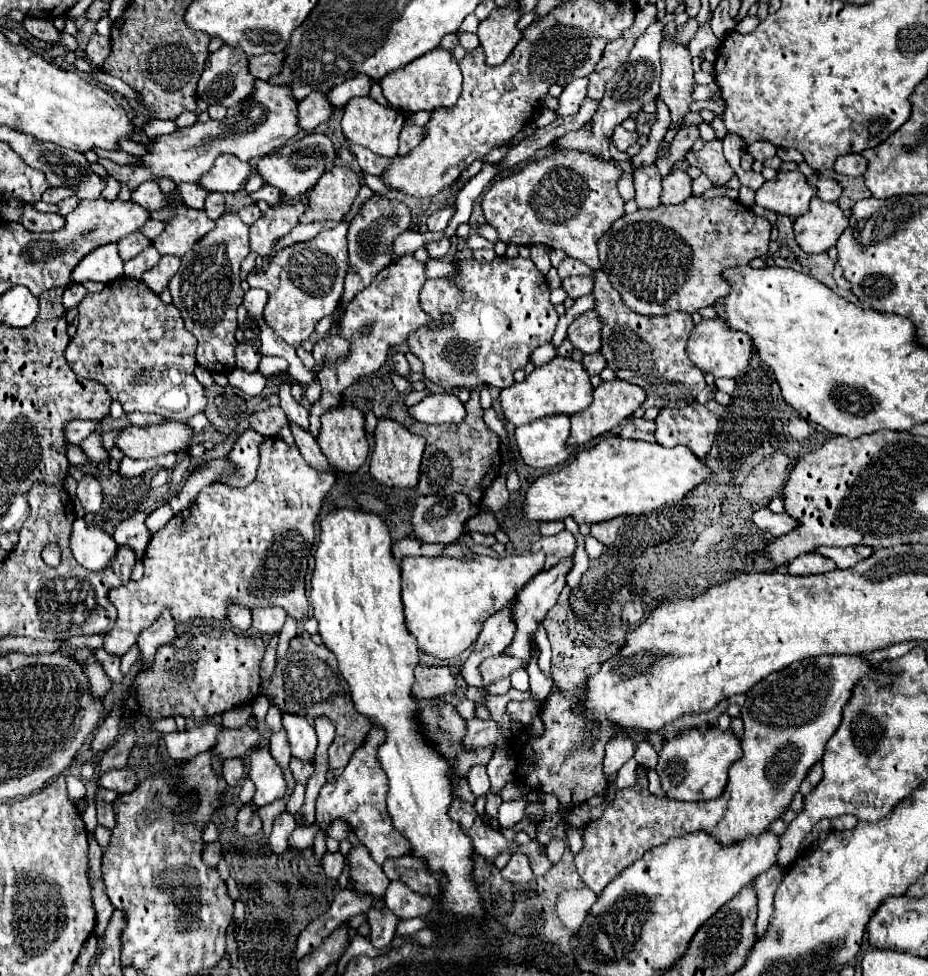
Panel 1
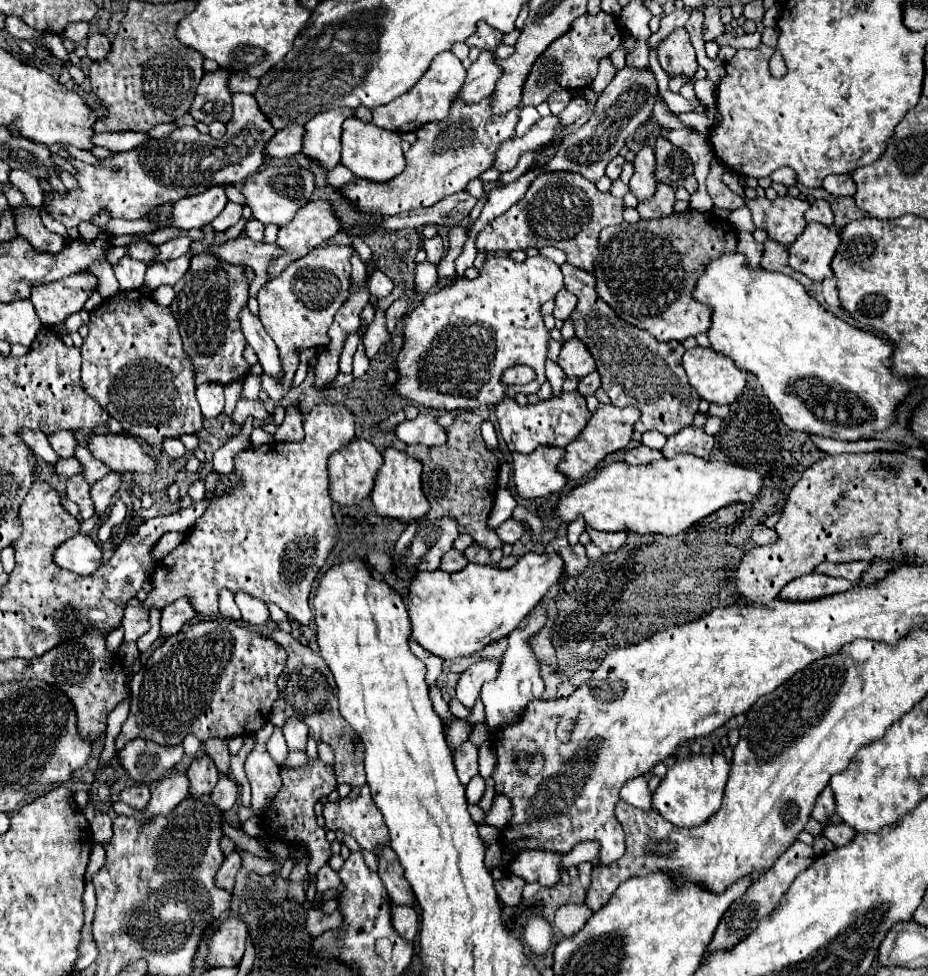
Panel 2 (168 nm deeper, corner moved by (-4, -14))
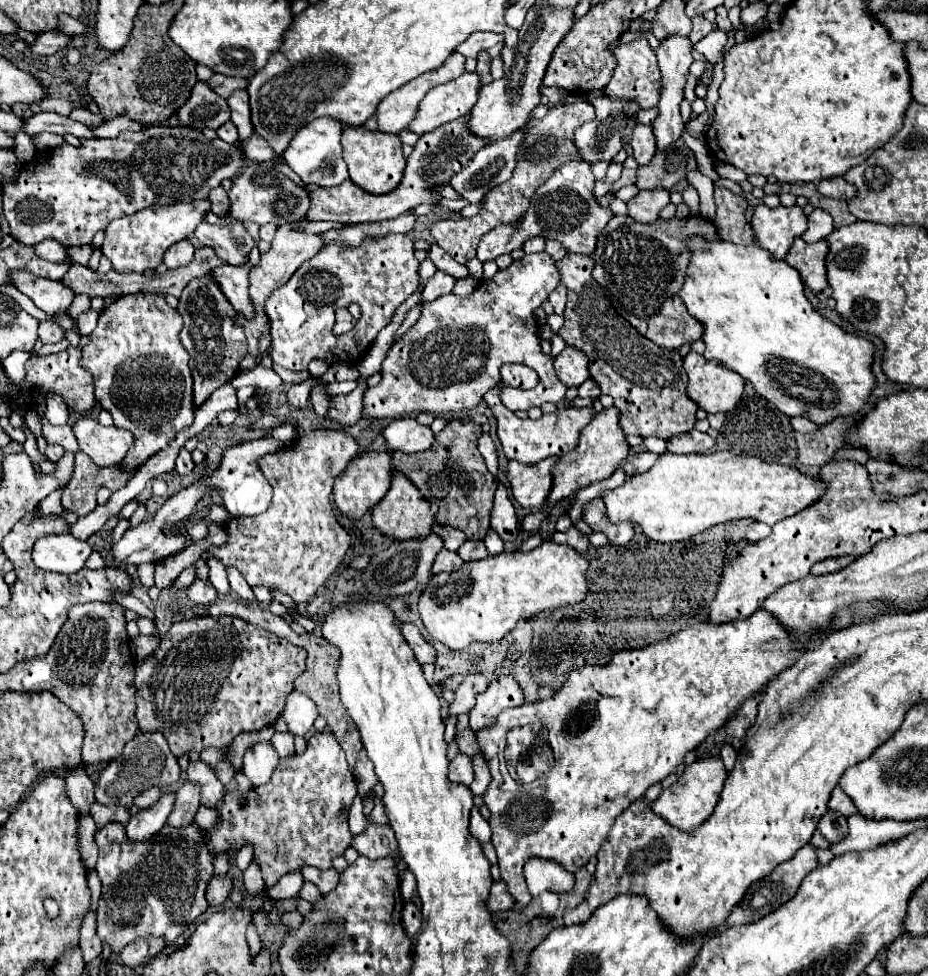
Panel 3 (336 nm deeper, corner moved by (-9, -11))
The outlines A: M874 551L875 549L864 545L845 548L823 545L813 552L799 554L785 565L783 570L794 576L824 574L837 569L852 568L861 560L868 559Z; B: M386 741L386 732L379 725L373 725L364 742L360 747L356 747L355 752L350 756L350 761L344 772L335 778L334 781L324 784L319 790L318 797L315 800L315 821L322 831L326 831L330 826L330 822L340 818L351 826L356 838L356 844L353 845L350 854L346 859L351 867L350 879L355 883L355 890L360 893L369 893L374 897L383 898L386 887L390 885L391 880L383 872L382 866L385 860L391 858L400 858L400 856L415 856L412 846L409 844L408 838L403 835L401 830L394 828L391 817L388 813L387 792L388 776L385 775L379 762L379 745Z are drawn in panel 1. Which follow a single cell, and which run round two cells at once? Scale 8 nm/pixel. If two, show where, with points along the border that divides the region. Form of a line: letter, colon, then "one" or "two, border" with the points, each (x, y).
A: two, border (815, 551), (828, 557), (837, 568)
B: two, border (357, 843), (360, 843), (367, 850), (370, 858), (381, 866)

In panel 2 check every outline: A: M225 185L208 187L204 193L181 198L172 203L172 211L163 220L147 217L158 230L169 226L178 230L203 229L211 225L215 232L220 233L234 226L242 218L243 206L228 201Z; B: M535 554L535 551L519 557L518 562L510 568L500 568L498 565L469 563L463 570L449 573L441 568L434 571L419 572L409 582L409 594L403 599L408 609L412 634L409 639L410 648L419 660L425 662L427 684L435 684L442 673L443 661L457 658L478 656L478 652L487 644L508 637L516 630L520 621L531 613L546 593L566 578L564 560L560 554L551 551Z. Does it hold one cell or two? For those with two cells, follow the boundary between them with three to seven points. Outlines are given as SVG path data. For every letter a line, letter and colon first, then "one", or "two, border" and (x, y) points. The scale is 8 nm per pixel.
A: two, border (228, 201), (209, 222), (210, 224)
B: two, border (411, 637), (426, 650), (437, 655), (442, 661)

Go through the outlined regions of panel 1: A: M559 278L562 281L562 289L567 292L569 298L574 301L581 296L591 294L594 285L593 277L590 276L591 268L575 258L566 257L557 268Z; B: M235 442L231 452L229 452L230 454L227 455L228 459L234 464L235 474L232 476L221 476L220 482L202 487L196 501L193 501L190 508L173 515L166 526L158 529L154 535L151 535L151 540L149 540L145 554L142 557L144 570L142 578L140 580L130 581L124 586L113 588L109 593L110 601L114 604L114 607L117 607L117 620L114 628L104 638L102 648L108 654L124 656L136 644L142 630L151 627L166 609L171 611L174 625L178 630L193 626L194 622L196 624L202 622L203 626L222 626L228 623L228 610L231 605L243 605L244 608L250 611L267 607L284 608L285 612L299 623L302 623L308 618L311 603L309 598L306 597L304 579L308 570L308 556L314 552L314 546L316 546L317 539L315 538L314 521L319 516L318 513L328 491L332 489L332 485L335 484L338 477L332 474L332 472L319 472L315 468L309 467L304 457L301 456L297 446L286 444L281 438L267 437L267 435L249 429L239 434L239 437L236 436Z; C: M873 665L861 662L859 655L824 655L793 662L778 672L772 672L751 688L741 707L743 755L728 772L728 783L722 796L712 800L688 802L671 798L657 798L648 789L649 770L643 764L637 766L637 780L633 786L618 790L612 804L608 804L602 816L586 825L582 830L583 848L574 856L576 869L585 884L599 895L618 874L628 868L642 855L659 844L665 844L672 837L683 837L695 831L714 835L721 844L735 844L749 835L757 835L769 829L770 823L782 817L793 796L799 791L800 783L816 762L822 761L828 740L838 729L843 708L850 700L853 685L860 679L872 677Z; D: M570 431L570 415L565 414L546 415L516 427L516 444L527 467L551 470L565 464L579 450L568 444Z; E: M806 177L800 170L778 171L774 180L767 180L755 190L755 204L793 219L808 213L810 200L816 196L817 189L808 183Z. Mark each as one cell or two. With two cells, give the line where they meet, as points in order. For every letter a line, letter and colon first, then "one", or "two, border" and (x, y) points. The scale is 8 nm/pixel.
A: two, border (589, 275), (571, 276), (561, 280)
B: two, border (267, 437), (259, 446), (255, 477), (249, 483), (245, 486), (229, 486), (220, 482)
C: one
D: one
E: one

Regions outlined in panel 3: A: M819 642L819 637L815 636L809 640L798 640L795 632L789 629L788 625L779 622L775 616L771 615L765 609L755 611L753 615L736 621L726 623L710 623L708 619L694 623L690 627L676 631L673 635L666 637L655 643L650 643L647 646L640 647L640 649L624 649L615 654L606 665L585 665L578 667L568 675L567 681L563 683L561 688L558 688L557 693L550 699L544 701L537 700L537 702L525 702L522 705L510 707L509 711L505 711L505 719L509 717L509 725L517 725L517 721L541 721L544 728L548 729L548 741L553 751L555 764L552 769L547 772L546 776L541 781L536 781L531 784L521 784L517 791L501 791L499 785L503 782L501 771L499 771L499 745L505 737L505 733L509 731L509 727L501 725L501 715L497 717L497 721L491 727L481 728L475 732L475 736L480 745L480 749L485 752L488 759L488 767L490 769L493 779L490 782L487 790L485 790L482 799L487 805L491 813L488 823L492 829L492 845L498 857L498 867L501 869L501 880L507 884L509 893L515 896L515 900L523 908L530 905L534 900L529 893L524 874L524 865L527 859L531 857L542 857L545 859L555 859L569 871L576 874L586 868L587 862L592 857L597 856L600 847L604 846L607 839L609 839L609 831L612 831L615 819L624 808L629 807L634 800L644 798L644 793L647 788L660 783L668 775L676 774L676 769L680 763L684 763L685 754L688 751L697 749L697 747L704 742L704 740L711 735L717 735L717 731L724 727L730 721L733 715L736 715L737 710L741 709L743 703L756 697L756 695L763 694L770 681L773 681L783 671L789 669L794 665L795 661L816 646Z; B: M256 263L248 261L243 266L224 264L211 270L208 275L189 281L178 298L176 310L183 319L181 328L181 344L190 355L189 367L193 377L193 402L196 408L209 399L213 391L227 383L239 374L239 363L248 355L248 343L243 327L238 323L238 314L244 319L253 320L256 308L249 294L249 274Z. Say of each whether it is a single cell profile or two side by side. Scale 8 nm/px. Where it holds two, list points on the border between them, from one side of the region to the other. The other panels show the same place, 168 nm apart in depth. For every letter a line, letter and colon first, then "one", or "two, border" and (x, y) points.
A: one
B: two, border (211, 273), (224, 293), (238, 313)

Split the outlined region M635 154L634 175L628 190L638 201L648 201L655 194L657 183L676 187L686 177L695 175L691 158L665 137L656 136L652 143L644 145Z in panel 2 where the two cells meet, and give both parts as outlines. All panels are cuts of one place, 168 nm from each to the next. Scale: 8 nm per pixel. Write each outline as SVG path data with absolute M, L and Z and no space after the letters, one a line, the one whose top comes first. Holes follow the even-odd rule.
M655 137L654 147L657 183L676 187L682 184L686 177L695 175L695 168L691 158L681 148L673 146L667 138Z
M652 143L644 145L635 153L634 175L631 176L628 190L632 192L638 201L648 201L656 191L656 159Z

